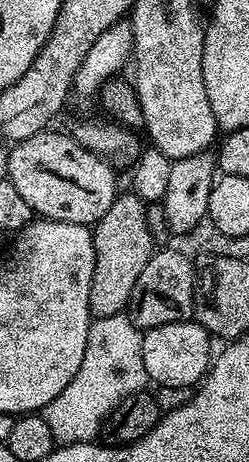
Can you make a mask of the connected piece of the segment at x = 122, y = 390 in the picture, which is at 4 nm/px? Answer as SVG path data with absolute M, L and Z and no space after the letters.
M128 315L112 316L111 318L96 318L89 325L87 334L87 350L83 350L83 362L79 362L79 371L75 378L67 382L67 386L60 394L55 394L51 402L43 409L47 426L51 426L51 434L58 445L88 444L96 441L102 435L105 420L129 396L136 392L146 391L150 383L147 366L143 366L142 329L136 328Z

